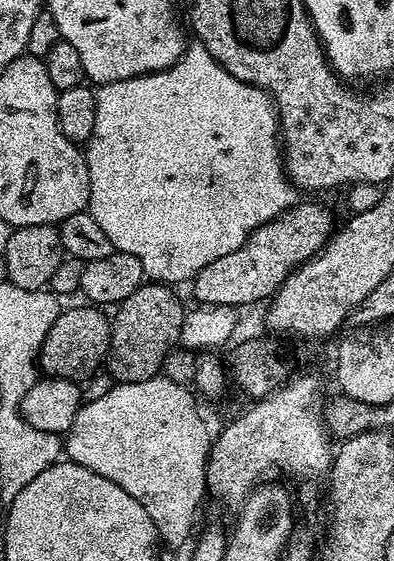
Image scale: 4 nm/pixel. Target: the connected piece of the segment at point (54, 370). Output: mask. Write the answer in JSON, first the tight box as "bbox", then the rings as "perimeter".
{"bbox":[39,303,112,383],"perimeter":[[[79,303],[73,309],[65,308],[54,319],[54,327],[46,335],[42,345],[39,368],[49,377],[64,377],[68,381],[77,383],[83,382],[83,377],[88,377],[96,368],[103,366],[108,360],[108,348],[110,347],[110,335],[112,334],[112,322],[109,314],[103,308],[97,307],[91,303]]]}

